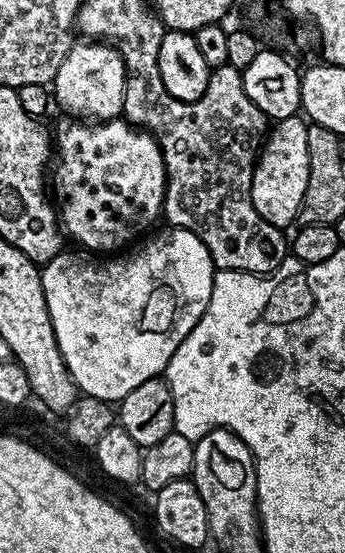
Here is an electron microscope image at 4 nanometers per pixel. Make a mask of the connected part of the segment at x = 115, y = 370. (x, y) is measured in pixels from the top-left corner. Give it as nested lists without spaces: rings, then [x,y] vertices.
[[[170,227],[165,230],[155,239],[147,238],[147,243],[135,255],[99,257],[78,249],[63,249],[41,268],[54,336],[75,388],[83,396],[91,395],[114,405],[132,393],[136,385],[159,378],[169,365],[172,353],[180,349],[184,337],[192,333],[202,309],[208,305],[212,282],[208,249],[200,237],[188,229]]]

